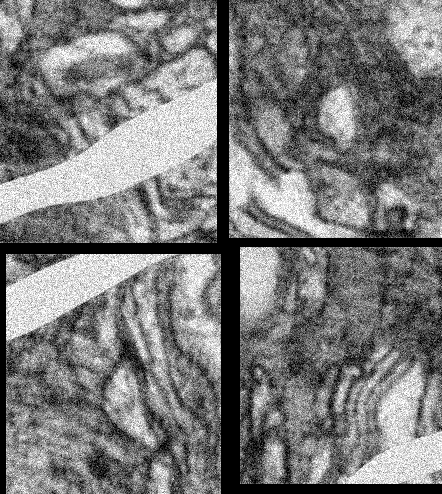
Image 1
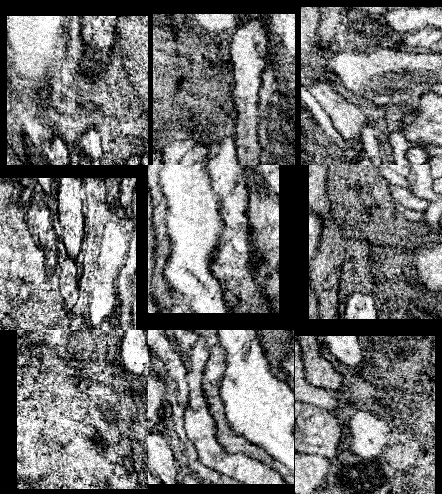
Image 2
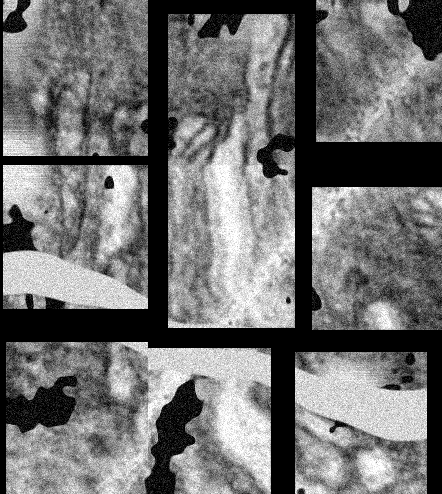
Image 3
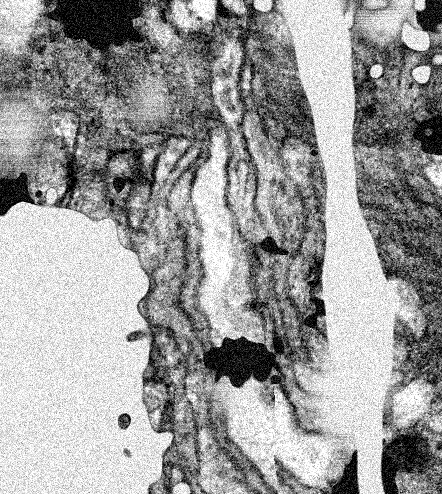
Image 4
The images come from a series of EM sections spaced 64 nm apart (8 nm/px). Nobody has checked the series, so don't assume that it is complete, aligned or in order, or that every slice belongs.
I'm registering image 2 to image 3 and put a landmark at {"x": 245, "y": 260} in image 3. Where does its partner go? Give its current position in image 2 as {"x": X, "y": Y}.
{"x": 221, "y": 247}

